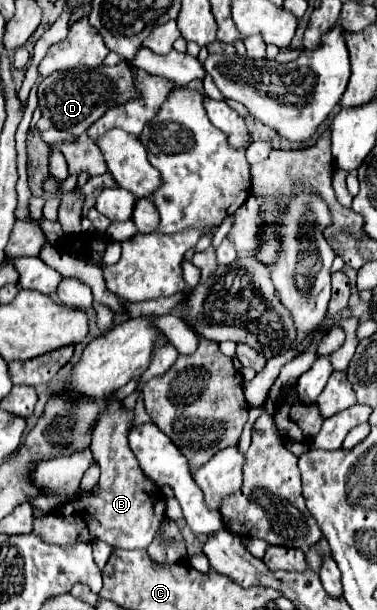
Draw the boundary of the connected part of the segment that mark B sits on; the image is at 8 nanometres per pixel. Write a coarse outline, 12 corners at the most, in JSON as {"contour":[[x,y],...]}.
{"contour":[[107,408],[91,438],[99,492],[35,516],[63,548],[173,542],[165,496],[127,444],[133,412]]}

